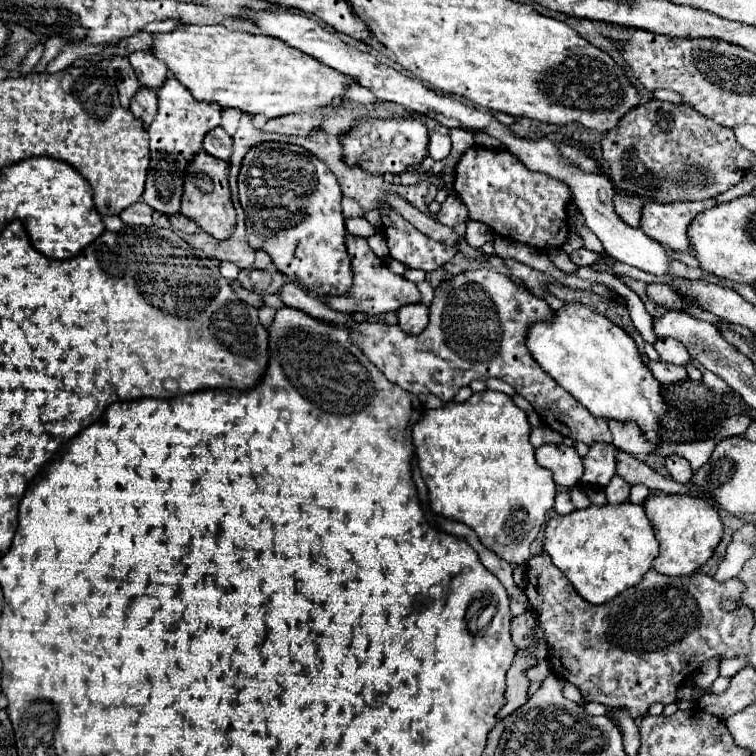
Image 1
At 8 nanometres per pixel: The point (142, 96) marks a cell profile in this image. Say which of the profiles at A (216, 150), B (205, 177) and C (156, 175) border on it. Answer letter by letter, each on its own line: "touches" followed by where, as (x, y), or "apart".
A: apart
B: apart
C: touches (156, 110)

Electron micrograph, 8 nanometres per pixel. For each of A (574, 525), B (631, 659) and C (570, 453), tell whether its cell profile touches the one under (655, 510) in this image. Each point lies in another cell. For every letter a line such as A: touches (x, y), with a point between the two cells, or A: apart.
A: touches (654, 535)
B: touches (673, 576)
C: apart

